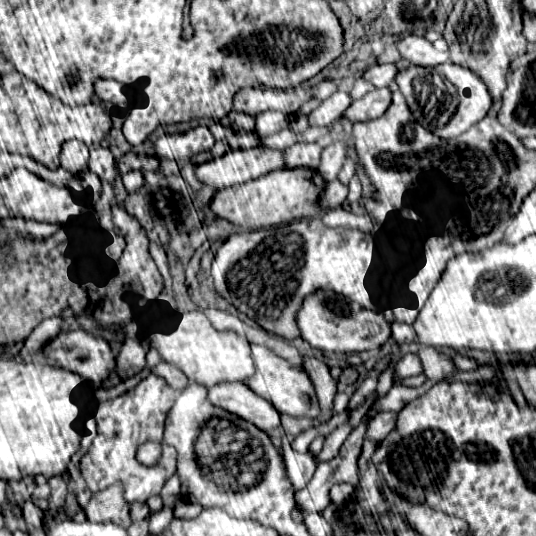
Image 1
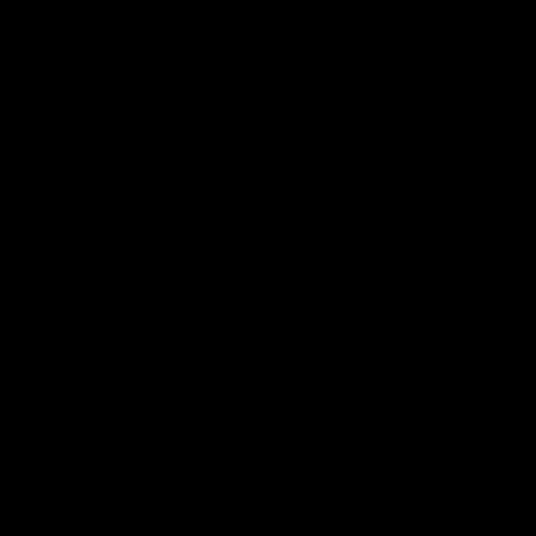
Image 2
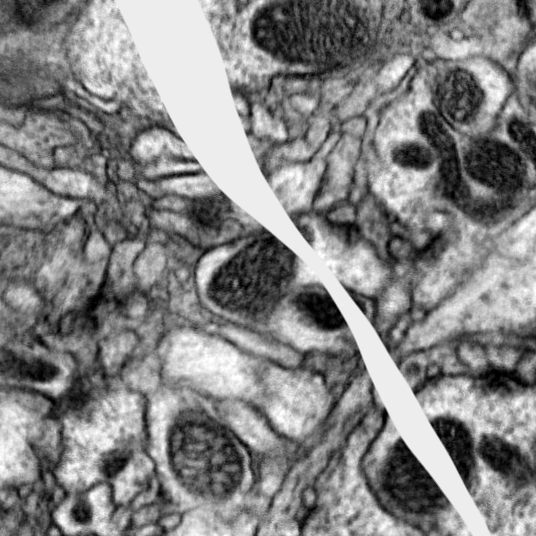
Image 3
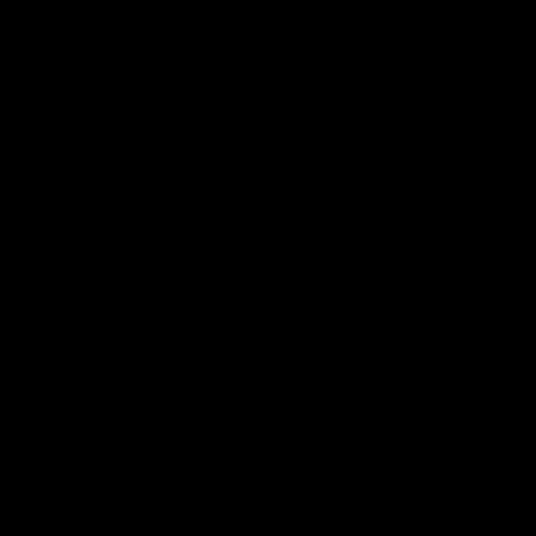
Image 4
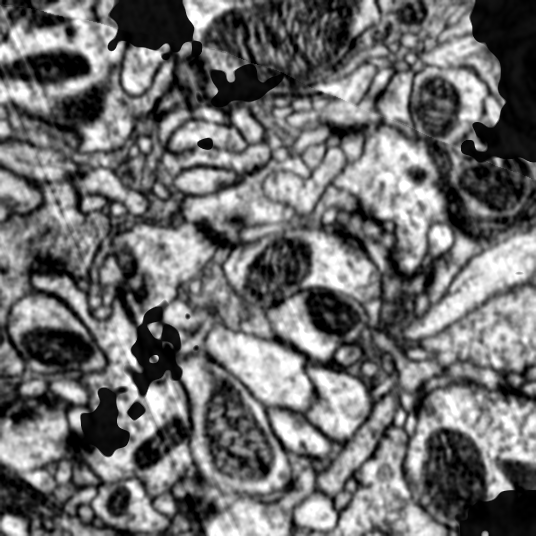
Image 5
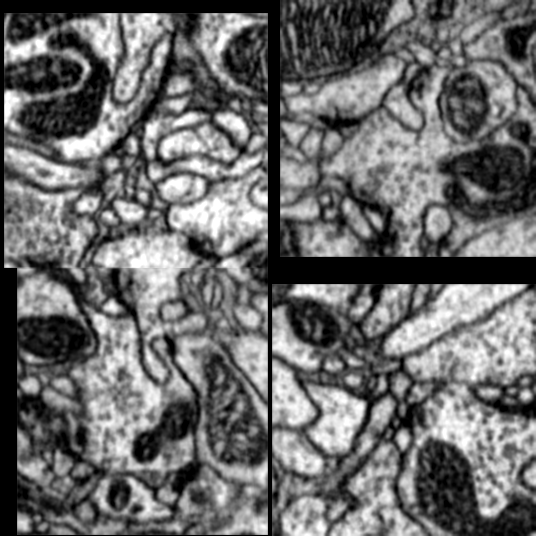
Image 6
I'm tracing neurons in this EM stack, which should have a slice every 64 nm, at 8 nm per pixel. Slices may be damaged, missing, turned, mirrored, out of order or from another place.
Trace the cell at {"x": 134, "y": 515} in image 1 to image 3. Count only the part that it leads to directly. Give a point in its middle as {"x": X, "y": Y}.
{"x": 122, "y": 517}

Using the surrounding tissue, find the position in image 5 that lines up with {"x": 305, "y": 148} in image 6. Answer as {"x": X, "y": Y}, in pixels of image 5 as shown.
{"x": 309, "y": 164}

